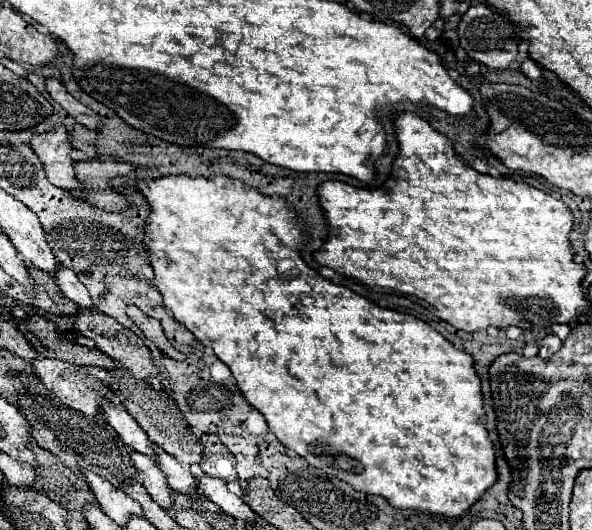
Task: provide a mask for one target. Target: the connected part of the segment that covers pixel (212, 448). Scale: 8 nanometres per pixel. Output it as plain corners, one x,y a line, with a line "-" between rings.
206,434
202,436
202,444
204,444
204,454
208,454
200,468
212,476
212,478
220,478
224,482
238,482
238,474
234,470
236,466
236,456
218,440
216,434

